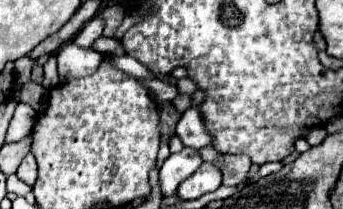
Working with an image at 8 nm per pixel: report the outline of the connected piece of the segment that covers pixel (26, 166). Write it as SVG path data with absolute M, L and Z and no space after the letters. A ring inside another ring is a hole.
M30 151L30 153L26 153L26 157L22 159L22 163L20 163L20 167L18 167L16 175L18 175L24 183L34 185L34 181L36 181L36 177L38 177L38 173L36 173L36 159L34 159L32 151Z

